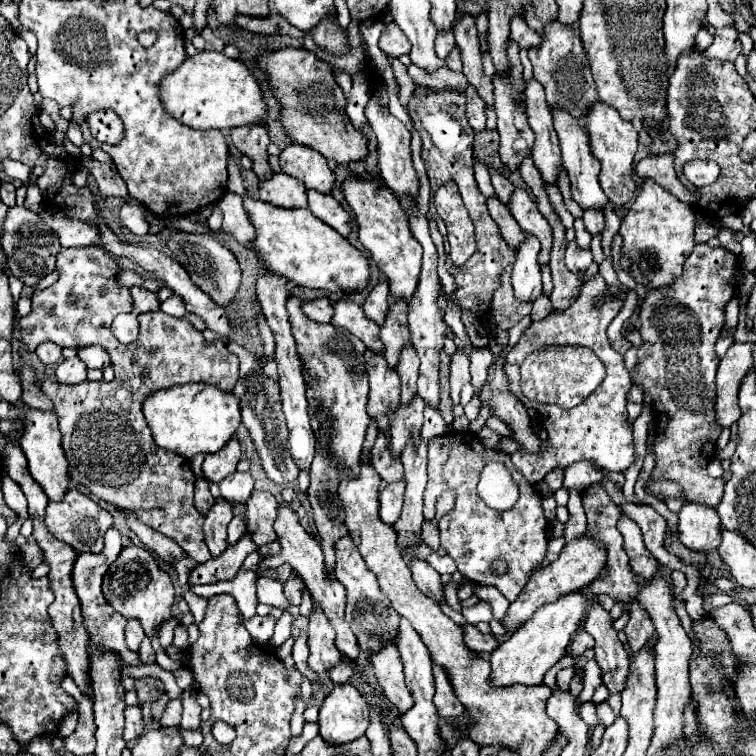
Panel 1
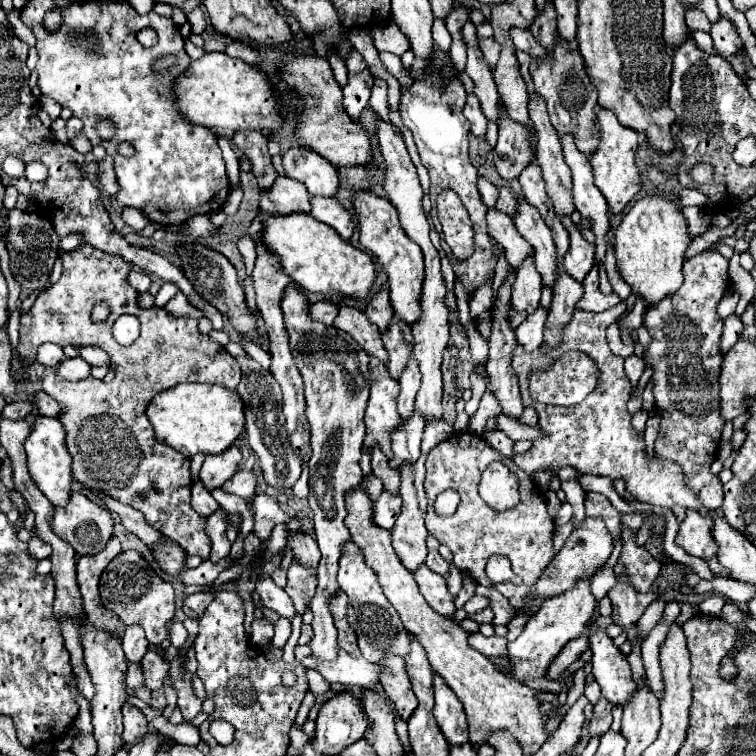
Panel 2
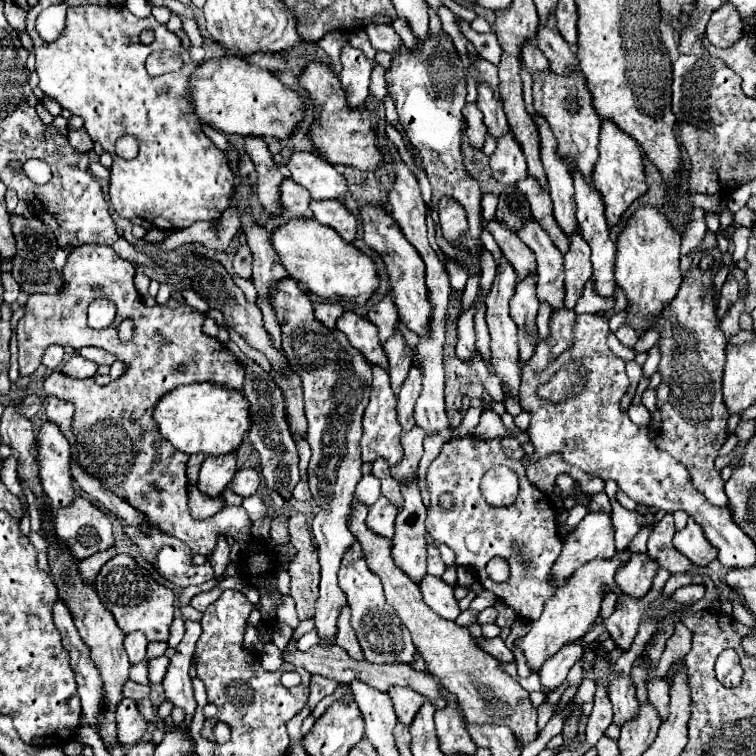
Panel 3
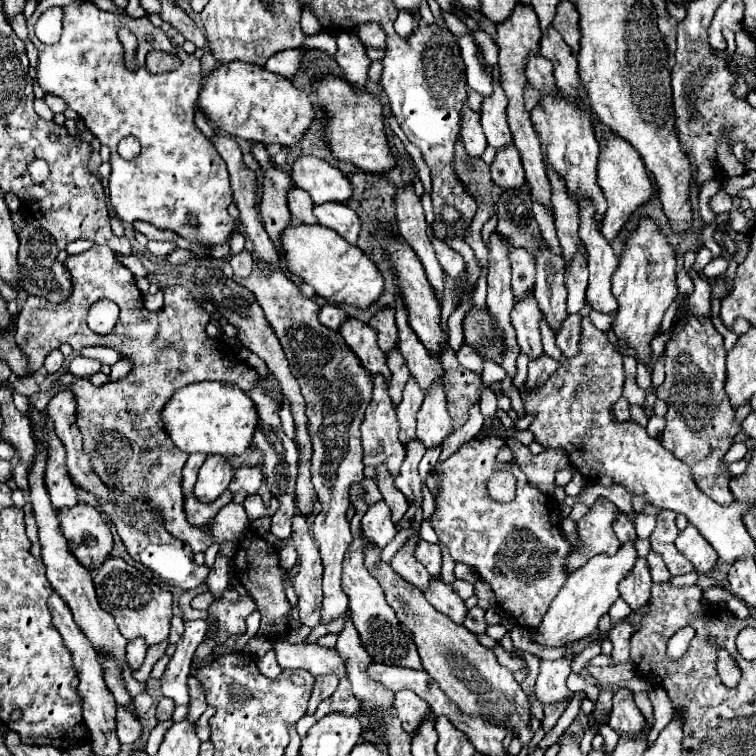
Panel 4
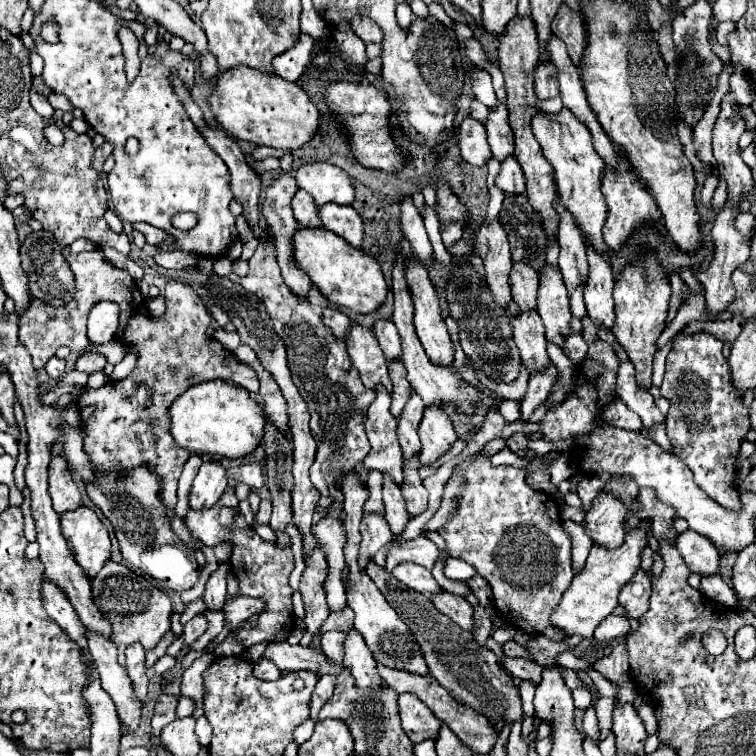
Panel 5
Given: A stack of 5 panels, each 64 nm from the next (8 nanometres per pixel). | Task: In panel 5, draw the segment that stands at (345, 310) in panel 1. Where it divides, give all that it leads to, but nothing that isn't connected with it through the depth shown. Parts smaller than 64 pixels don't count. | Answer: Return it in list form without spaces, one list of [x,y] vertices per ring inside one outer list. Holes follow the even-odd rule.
[[[352,322],[352,328],[348,328],[346,346],[350,360],[358,368],[364,386],[376,388],[376,384],[384,384],[390,392],[392,382],[388,376],[388,366],[386,366],[388,362],[384,360],[384,354],[380,352],[380,346],[376,344],[376,336],[372,336],[372,330]]]

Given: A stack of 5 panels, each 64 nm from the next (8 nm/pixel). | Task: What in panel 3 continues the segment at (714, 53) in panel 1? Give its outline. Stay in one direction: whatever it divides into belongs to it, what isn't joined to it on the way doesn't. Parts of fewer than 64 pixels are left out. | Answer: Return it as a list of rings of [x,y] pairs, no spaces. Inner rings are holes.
[[[730,2],[712,14],[706,36],[718,48],[732,48],[742,38],[742,20]]]

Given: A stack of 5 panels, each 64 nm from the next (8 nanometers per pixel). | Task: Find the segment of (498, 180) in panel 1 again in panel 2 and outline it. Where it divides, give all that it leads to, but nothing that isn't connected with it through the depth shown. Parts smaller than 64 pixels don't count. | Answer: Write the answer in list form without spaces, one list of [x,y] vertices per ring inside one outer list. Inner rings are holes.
[[[498,188],[500,190],[500,198],[496,202],[496,208],[506,212],[508,216],[516,214],[516,194],[512,188]]]

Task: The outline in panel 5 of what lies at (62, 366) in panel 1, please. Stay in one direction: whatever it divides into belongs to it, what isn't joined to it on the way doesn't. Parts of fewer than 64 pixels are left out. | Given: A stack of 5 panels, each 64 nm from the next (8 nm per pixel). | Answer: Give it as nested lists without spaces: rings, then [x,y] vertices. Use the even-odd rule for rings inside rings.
[[[90,352],[90,354],[82,354],[82,356],[78,356],[74,370],[78,370],[78,372],[86,372],[86,374],[94,374],[94,372],[100,372],[100,370],[104,368],[104,364],[106,364],[106,360],[104,360],[100,354]]]

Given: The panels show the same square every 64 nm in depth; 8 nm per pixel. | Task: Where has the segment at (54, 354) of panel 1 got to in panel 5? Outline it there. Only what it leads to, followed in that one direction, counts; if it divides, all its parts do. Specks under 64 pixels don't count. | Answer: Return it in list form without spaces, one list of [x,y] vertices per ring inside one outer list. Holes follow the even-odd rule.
[[[52,356],[52,358],[48,360],[48,364],[46,364],[46,372],[48,372],[50,378],[58,380],[58,378],[64,374],[64,360],[58,358],[58,356]]]

